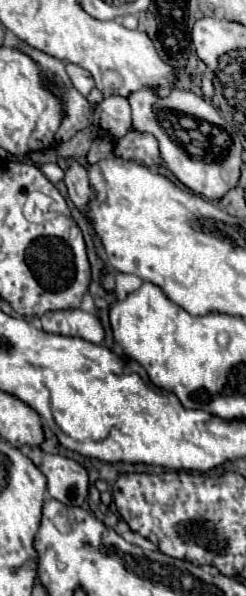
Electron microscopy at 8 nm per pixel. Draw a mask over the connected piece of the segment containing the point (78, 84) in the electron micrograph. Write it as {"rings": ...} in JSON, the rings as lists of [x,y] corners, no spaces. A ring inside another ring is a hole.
{"rings":[[[67,63],[65,69],[67,69],[67,75],[69,75],[71,83],[75,85],[75,89],[77,89],[81,95],[87,95],[87,93],[93,89],[95,81],[93,81],[93,77],[91,77],[89,71],[85,71],[83,67],[73,65],[73,63]]]}

